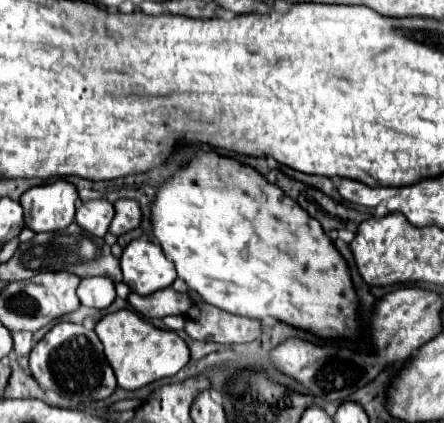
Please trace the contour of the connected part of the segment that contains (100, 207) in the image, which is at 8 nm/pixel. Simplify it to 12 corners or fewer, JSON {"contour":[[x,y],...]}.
{"contour":[[107,200],[83,202],[77,224],[103,238],[113,220]]}

